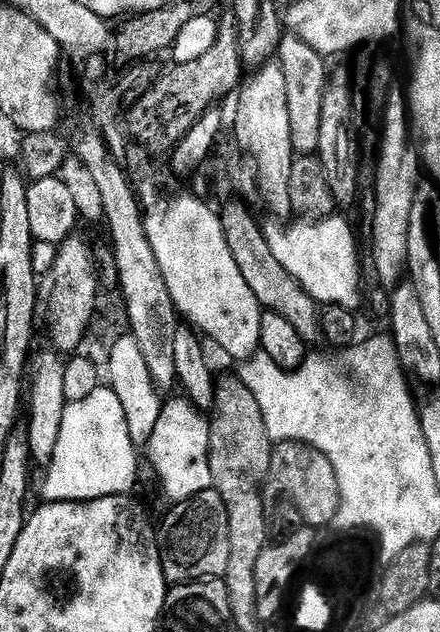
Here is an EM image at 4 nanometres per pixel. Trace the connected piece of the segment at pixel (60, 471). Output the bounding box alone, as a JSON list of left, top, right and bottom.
[43,391,137,499]

